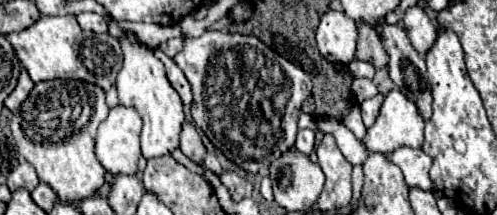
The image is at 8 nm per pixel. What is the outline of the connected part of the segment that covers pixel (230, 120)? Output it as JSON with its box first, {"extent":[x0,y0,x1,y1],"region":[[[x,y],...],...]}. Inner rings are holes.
{"extent":[174,31,312,175],"region":[[[204,31],[200,37],[188,37],[184,49],[174,57],[174,63],[184,71],[192,85],[192,119],[206,133],[212,145],[222,151],[226,159],[242,167],[246,173],[256,175],[260,169],[270,167],[274,159],[280,159],[294,147],[298,133],[298,117],[302,103],[312,93],[312,79],[298,65],[280,57],[276,51],[266,47],[258,37]]]}

